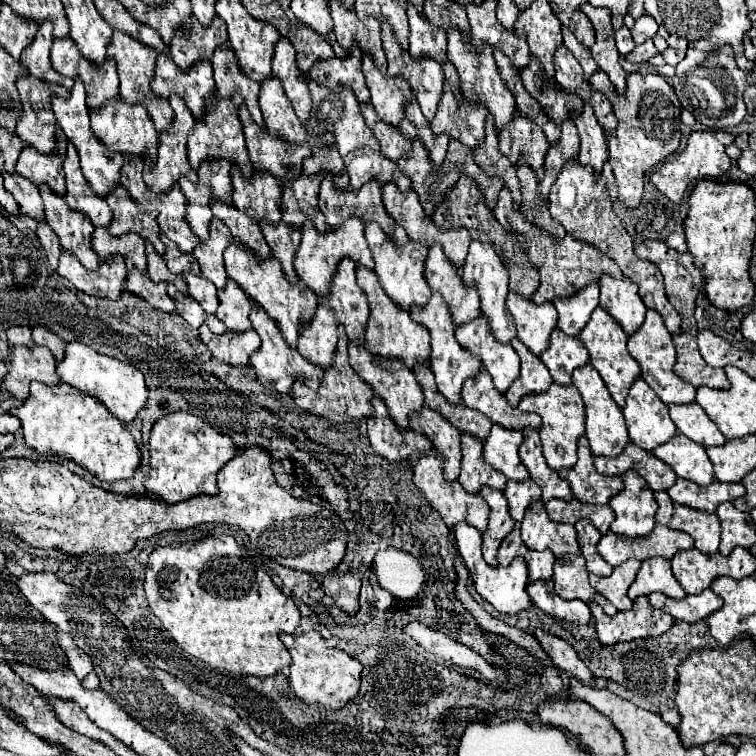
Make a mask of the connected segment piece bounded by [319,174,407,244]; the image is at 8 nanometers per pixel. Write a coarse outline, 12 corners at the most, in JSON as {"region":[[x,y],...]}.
{"region":[[373,178],[359,190],[321,180],[319,210],[331,228],[359,214],[399,244],[407,232],[387,214]]}

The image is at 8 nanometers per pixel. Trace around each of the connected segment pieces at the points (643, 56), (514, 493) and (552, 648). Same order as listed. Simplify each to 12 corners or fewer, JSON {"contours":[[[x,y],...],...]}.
{"contours":[[[647,40],[625,56],[627,62],[647,62],[657,54]],[[531,478],[507,480],[503,494],[509,512],[523,520],[527,506],[541,498],[541,490]],[[535,628],[547,656],[581,682],[593,678],[569,642]]]}

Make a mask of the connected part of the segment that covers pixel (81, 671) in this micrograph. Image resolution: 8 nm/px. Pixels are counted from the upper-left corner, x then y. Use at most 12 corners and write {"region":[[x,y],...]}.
{"region":[[65,632],[59,644],[79,680],[93,672],[91,658]]}

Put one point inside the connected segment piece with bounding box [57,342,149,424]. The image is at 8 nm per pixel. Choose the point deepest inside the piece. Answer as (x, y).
(121, 387)

